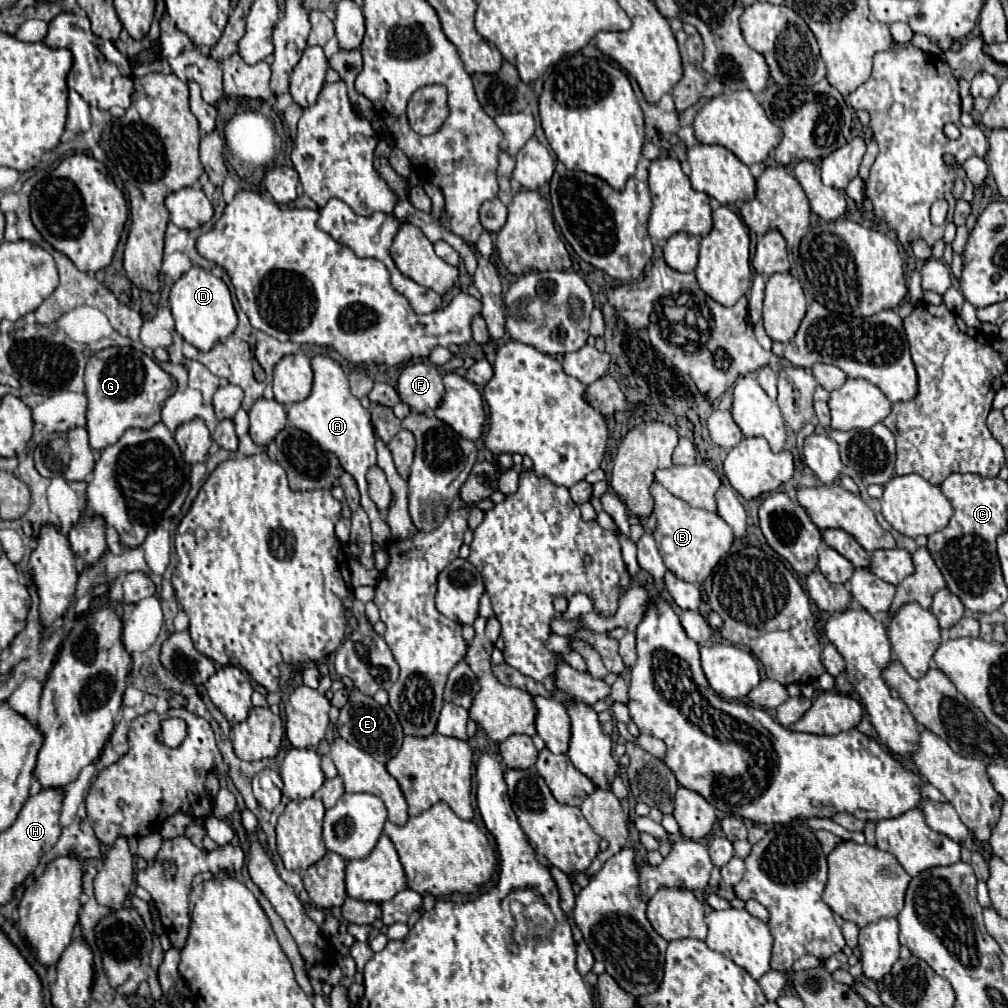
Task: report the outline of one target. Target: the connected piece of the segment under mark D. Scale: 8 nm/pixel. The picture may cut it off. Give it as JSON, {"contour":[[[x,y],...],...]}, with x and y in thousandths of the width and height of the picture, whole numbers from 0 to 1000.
{"contour":[[[190,265],[183,271],[169,289],[169,305],[175,316],[175,328],[181,336],[192,342],[196,348],[208,348],[214,340],[222,338],[236,322],[236,314],[230,303],[228,287],[210,271],[204,271],[198,265]]]}

